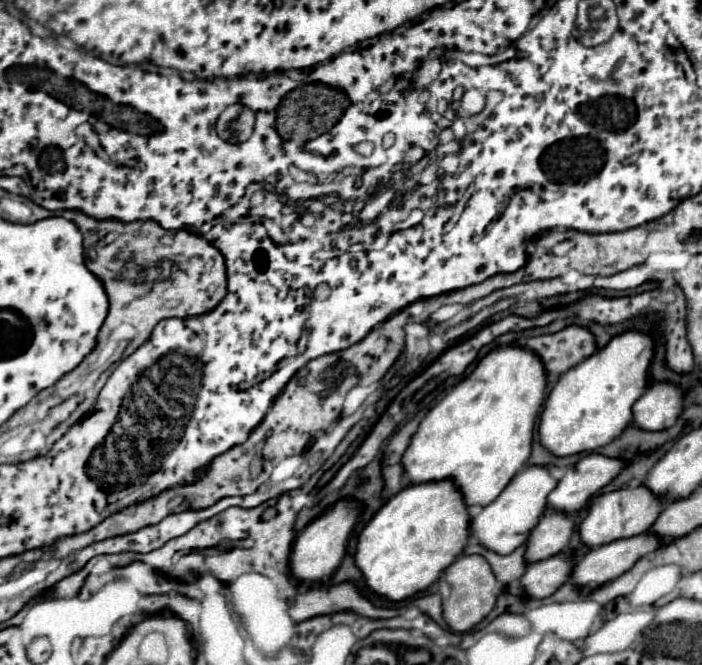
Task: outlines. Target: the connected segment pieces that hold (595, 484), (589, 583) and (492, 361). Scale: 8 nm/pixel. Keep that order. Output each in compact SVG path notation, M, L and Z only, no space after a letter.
M588 454L568 468L564 478L550 492L548 504L554 510L562 510L566 514L578 512L600 488L610 484L624 470L624 466L626 462L620 458Z
M650 532L634 538L622 538L622 542L608 542L606 546L598 546L580 558L574 564L572 576L584 592L594 590L622 576L630 570L630 566L634 566L634 562L638 562L638 558L654 552L658 546L662 546L662 542L658 542L658 538Z
M500 346L488 352L470 376L458 382L444 400L440 400L420 422L406 454L402 456L402 466L412 484L432 482L452 478L460 492L464 494L464 502L468 506L490 504L524 468L530 458L532 434L536 416L544 404L546 394L546 370L542 370L542 362L538 362L538 354L530 354L530 350L522 350L522 346Z

